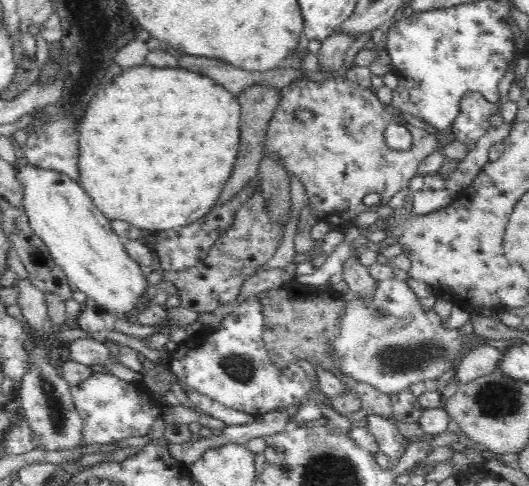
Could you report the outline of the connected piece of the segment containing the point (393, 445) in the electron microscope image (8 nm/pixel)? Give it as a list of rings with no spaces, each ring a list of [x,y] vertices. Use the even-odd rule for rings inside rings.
[[[367,414],[364,424],[376,438],[379,451],[388,456],[390,466],[396,466],[411,442],[398,432],[398,427],[394,426],[392,421],[386,420],[384,416]]]

